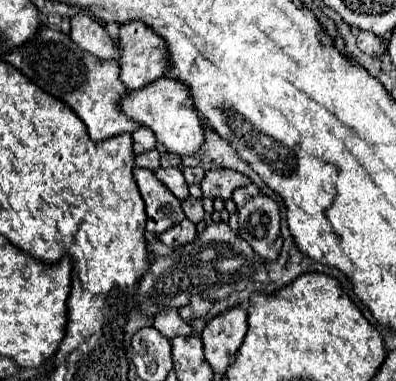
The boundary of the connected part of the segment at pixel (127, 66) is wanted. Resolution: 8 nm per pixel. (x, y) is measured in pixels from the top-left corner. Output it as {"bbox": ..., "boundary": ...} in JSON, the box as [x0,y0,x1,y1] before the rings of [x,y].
{"bbox":[118,22,168,90],"boundary":[[[126,22],[120,26],[118,32],[120,40],[120,80],[128,90],[140,90],[142,86],[148,86],[150,82],[158,80],[164,76],[164,72],[168,70],[168,52],[166,52],[166,44],[162,42],[162,38],[158,38],[158,34],[154,34],[152,30],[146,30],[146,26],[142,26],[142,22]]]}

